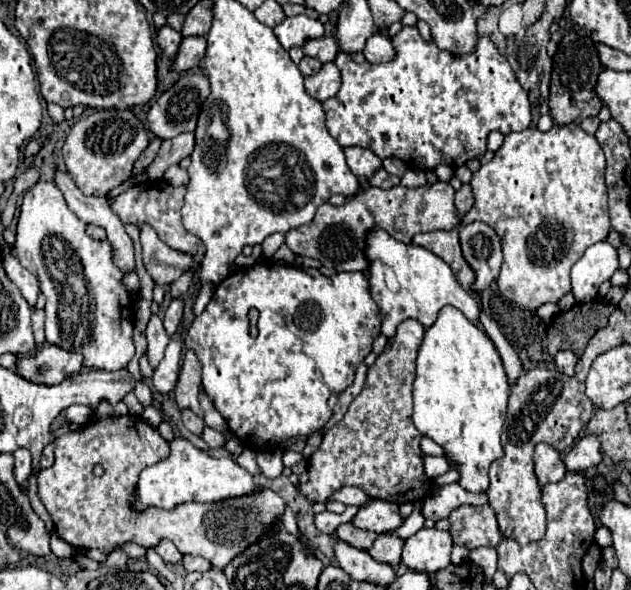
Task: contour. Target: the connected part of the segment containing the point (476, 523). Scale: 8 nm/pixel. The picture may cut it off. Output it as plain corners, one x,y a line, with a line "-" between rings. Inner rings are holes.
489,504
483,506
459,506
449,516
451,536
455,544
465,544
467,548
497,546
501,542
501,532
497,526
495,512

